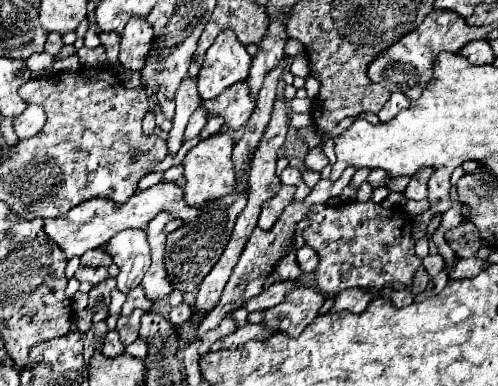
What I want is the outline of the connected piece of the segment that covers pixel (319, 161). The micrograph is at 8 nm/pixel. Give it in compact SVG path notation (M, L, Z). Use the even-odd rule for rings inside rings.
M318 146L318 148L310 150L310 152L308 152L308 156L306 156L306 160L304 160L304 164L306 164L306 168L320 172L320 170L326 166L326 156L324 156L322 148Z

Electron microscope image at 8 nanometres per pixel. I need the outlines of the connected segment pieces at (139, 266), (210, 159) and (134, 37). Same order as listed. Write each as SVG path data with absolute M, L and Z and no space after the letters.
M124 230L116 234L106 250L112 254L114 264L120 268L118 290L128 294L140 286L146 270L150 268L150 246L144 230Z
M226 132L212 134L210 138L202 140L198 146L188 150L182 166L184 166L184 200L190 206L202 208L204 204L222 198L234 190L236 184L236 174L234 174L234 164L232 164L232 148L234 140Z
M134 16L128 20L124 32L122 32L122 44L120 44L120 64L126 70L140 72L144 68L148 52L152 46L152 24L148 24L146 16Z

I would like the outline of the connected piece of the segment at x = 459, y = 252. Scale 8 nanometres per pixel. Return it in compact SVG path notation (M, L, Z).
M462 222L460 226L448 230L444 238L458 258L472 258L476 256L476 250L482 248L480 232L472 222Z

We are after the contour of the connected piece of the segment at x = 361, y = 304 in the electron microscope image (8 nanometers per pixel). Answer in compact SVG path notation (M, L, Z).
M352 288L352 290L344 290L340 292L336 298L334 298L334 312L342 312L342 310L348 310L348 312L354 312L354 314L360 314L368 308L368 304L372 302L374 298L374 292L370 290L364 290L364 288Z

